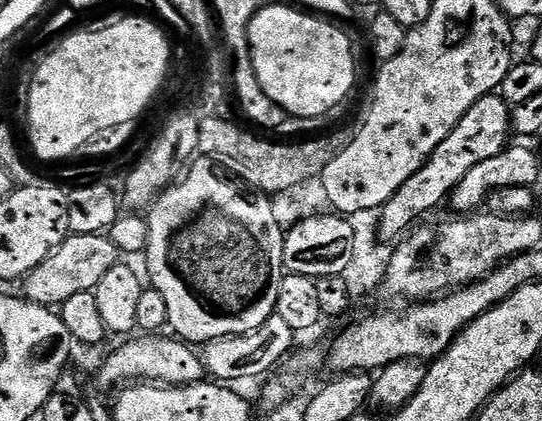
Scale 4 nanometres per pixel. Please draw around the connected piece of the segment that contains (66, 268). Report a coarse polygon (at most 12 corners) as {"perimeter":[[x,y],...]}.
{"perimeter":[[106,233],[71,234],[22,283],[28,302],[62,307],[116,266]]}

